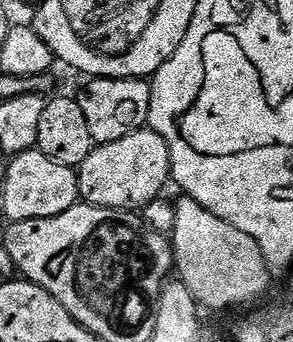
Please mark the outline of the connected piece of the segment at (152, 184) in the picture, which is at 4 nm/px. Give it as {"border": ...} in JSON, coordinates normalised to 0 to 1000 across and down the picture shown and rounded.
{"border":[[[505,374],[447,386],[420,409],[321,424],[263,512],[276,579],[300,599],[444,620],[478,617],[515,585],[553,576],[549,553],[580,532],[584,456],[570,421],[556,398]]]}

